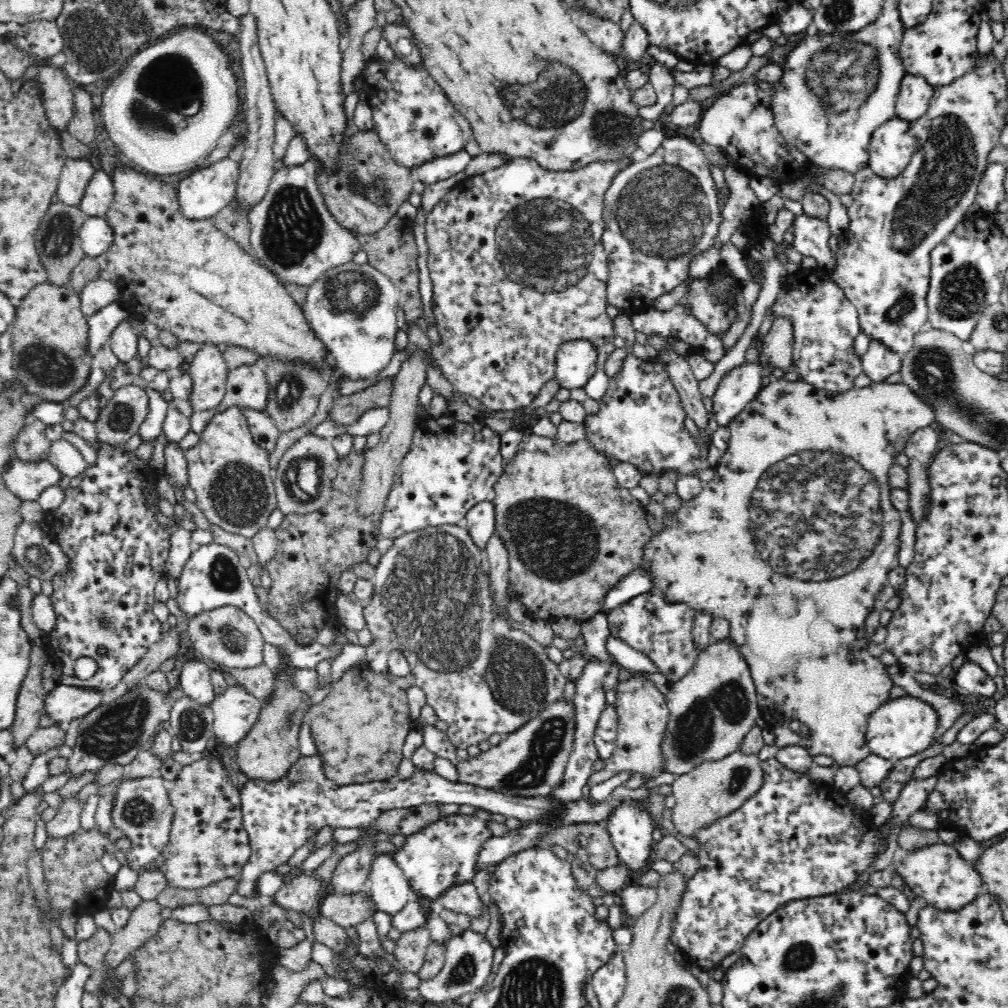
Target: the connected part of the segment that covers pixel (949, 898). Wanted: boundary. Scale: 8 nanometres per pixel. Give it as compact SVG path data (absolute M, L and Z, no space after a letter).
M945 843L912 849L898 858L894 864L896 873L905 886L925 904L943 911L961 909L970 904L982 892L982 876L973 868L955 846Z

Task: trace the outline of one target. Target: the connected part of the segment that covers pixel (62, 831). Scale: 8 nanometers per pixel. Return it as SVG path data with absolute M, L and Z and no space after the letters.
M76 795L64 798L56 810L56 817L46 824L48 836L66 838L81 829L80 815L83 812L83 802Z

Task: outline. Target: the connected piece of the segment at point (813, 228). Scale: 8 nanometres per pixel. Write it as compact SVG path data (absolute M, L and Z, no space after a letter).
M803 213L795 217L793 245L806 256L813 256L818 267L832 271L835 265L835 255L830 253L828 242L831 232L827 219L810 216Z

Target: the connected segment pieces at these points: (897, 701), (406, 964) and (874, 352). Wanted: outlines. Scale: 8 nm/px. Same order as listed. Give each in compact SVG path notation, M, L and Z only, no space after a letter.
M910 695L890 699L878 707L868 719L865 734L866 744L871 754L898 761L910 756L916 756L922 750L931 746L937 729L937 714L929 704Z
M418 928L402 933L401 938L395 942L393 952L405 972L418 974L426 960L427 948L432 941L427 928Z
M870 341L870 347L861 356L861 366L872 383L886 383L888 376L901 369L901 360L878 341Z

